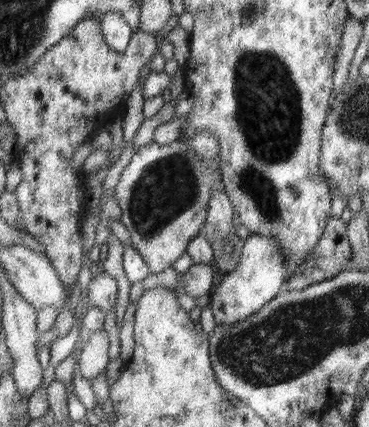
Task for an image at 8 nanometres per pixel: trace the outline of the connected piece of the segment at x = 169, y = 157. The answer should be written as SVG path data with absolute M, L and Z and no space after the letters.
M181 140L169 145L152 142L138 149L131 164L121 175L121 181L116 187L116 198L122 210L121 222L132 236L129 242L141 252L143 259L147 260L147 264L151 266L151 273L156 274L165 271L167 267L171 268L172 263L175 263L183 253L188 253L189 243L204 231L209 202L219 178L218 167L208 167L196 150Z

